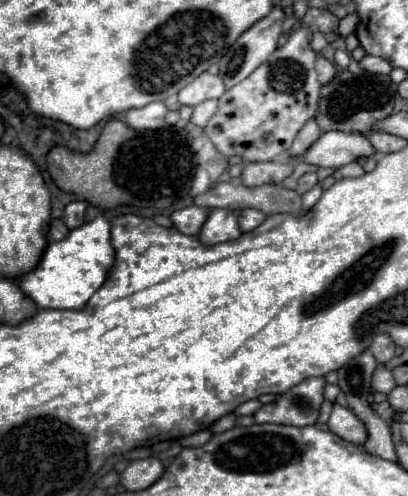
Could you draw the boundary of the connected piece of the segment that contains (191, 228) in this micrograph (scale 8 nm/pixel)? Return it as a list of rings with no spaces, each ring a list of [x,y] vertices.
[[[186,206],[182,210],[174,210],[172,212],[172,222],[174,226],[182,232],[182,234],[190,234],[196,236],[202,228],[202,220],[206,220],[206,208],[194,208],[194,206]]]

